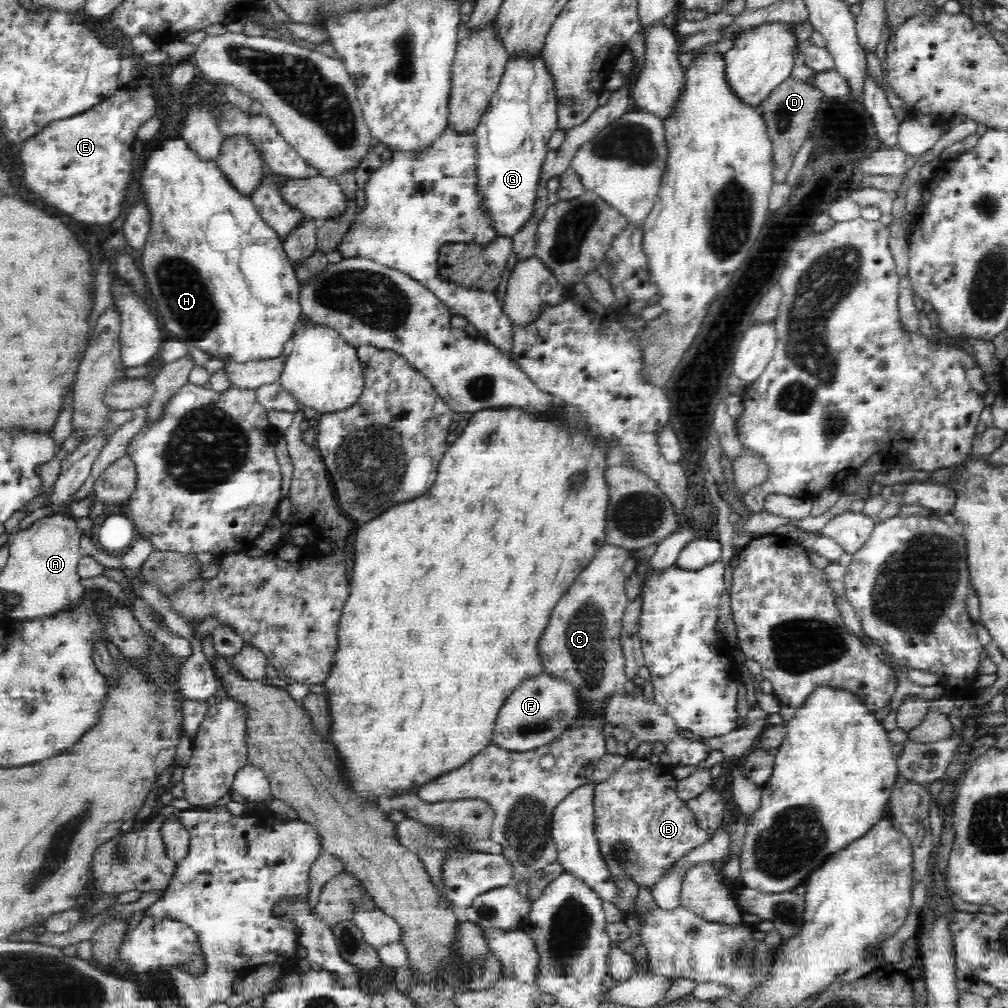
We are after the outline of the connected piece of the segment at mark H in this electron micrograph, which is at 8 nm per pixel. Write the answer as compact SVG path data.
M181 137L166 140L166 144L162 144L160 148L156 148L146 158L143 158L143 162L145 163L140 171L138 184L140 184L143 194L142 200L148 202L152 219L151 230L143 246L141 272L148 282L150 294L156 298L156 310L162 318L166 332L170 332L176 341L183 342L189 349L200 349L204 354L208 354L211 358L218 358L222 362L246 364L246 362L270 361L282 356L284 344L292 338L301 325L302 311L299 303L299 280L295 275L295 266L286 255L282 239L276 230L266 225L250 198L238 194L233 186L230 186L216 162L200 160Z

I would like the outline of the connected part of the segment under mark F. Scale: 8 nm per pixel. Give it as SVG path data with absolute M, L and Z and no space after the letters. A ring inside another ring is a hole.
M538 674L522 680L506 698L495 720L492 743L514 753L535 750L553 744L574 726L584 726L588 712L585 700L572 684L553 675Z

